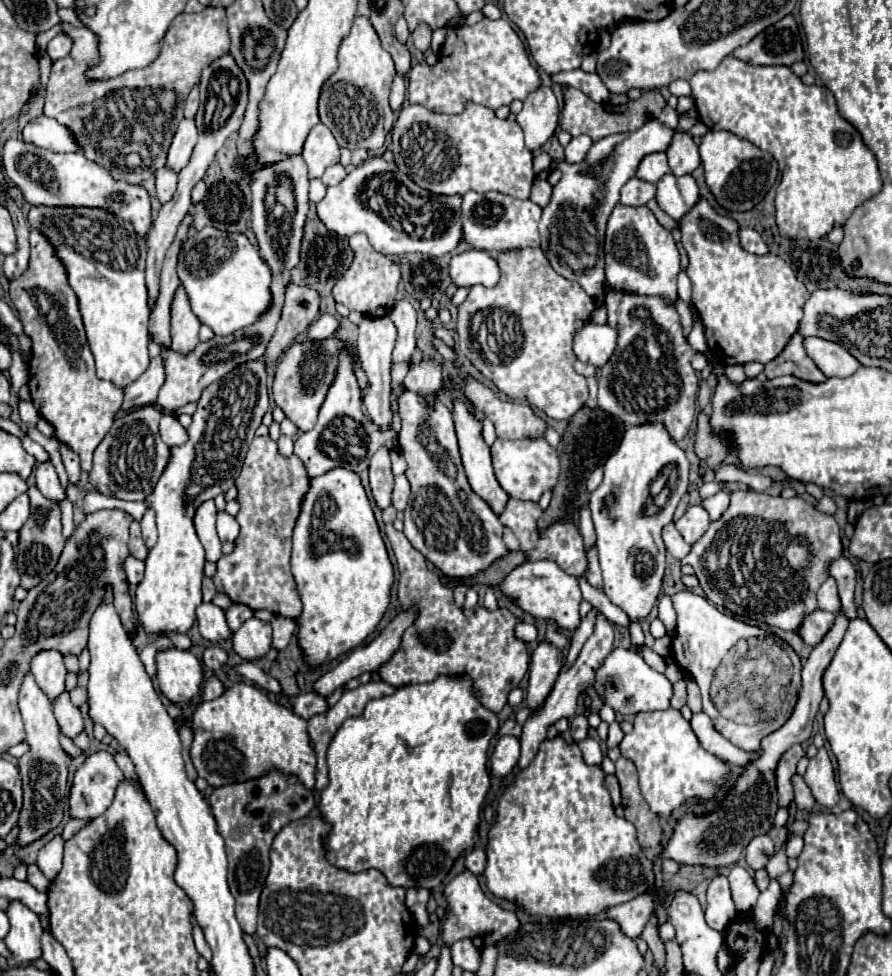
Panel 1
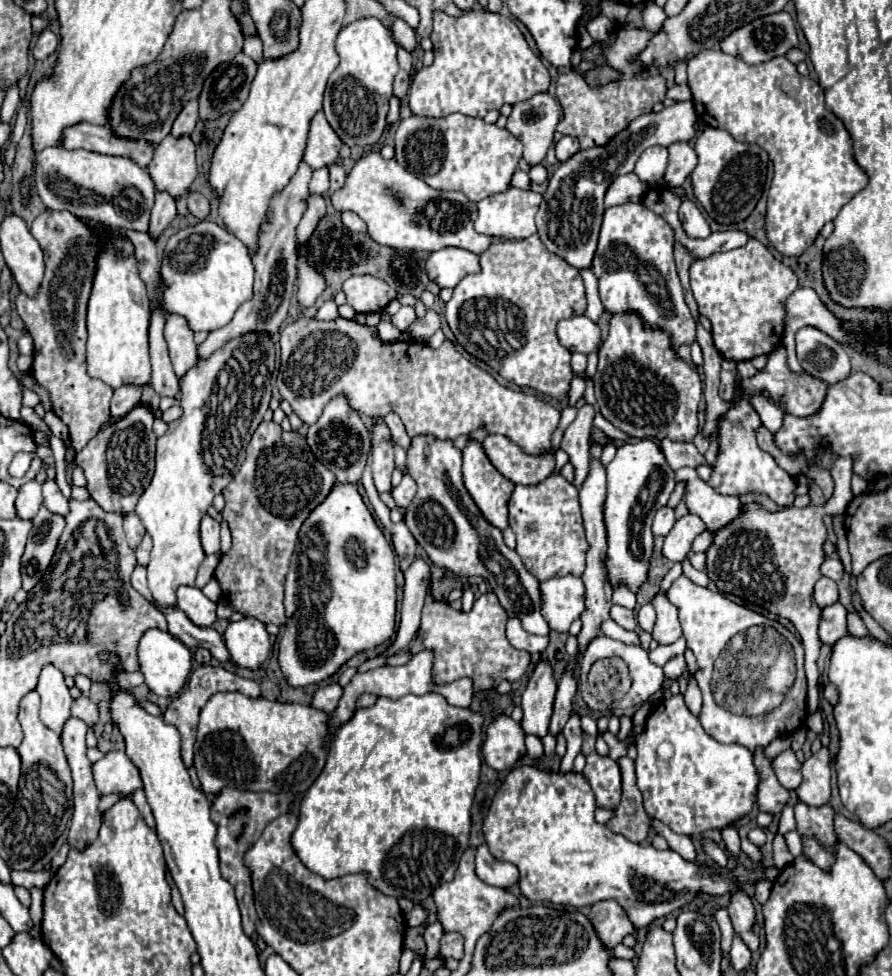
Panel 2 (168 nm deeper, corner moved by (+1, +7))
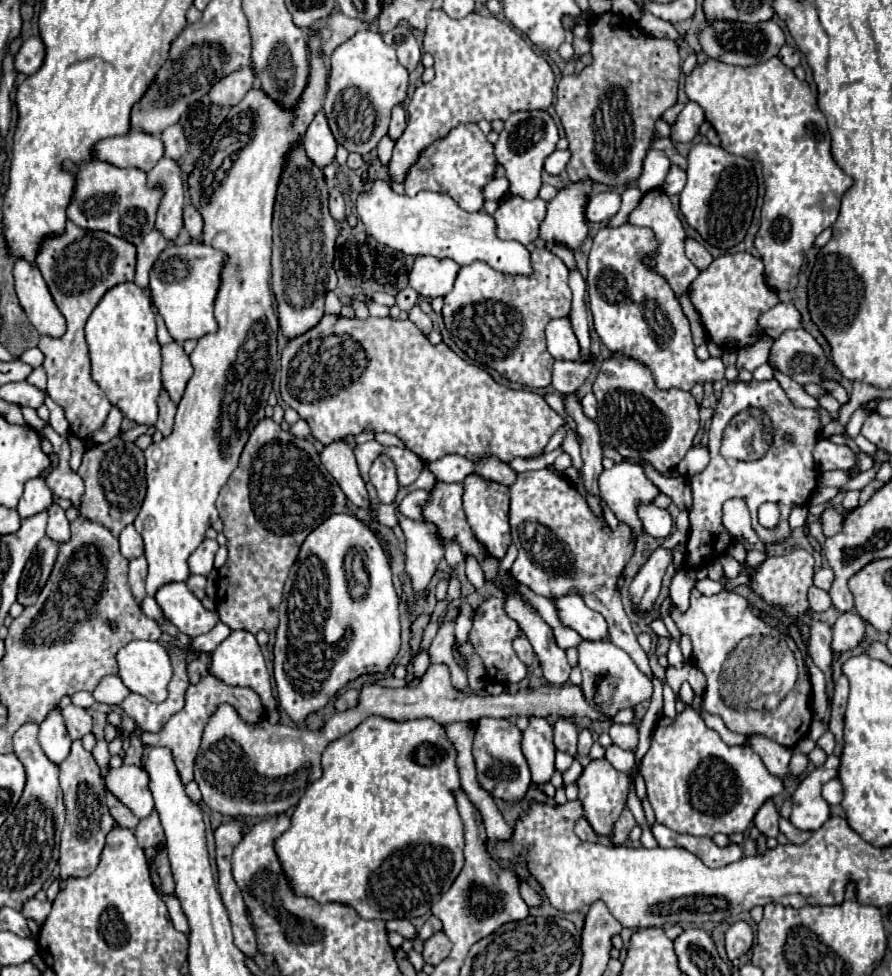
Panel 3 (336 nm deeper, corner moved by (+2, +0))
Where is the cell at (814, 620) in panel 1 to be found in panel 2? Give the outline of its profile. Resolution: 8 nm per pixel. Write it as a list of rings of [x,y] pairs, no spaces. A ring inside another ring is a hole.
[[[841,602],[827,606],[821,612],[821,628],[819,636],[823,644],[835,644],[839,638],[847,636],[847,608]]]

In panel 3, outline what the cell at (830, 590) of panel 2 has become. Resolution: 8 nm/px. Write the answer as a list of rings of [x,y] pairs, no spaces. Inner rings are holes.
[[[810,587],[810,591],[808,591],[808,601],[810,601],[810,609],[812,609],[814,613],[828,611],[828,609],[832,607],[832,599],[830,599],[828,591],[818,589],[818,587]]]

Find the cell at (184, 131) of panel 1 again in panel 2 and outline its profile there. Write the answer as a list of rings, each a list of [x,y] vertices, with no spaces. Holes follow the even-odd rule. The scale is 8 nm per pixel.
[[[167,136],[157,146],[147,172],[159,192],[167,192],[173,200],[179,200],[197,174],[195,146],[191,138],[183,136],[181,140],[173,140],[173,136]]]

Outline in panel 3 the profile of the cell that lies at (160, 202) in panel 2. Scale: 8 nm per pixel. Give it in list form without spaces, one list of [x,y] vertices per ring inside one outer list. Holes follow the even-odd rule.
[[[150,231],[148,235],[144,235],[142,243],[138,245],[138,265],[136,265],[136,279],[134,283],[140,287],[148,285],[148,273],[154,265],[154,261],[158,259],[158,255],[166,249],[168,241],[164,239],[164,235],[160,235],[160,231]]]

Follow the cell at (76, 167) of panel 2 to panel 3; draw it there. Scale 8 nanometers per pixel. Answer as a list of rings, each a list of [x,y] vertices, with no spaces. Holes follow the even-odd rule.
[[[92,159],[80,169],[74,163],[64,163],[64,171],[74,171],[74,193],[68,203],[66,215],[72,223],[90,231],[108,231],[134,245],[142,241],[142,235],[154,229],[156,209],[160,205],[162,191],[146,187],[146,173],[140,169],[120,169],[110,163]]]

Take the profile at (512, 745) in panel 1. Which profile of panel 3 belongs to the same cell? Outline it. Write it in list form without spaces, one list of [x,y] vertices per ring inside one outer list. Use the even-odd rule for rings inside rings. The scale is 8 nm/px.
[[[480,719],[476,723],[476,735],[472,747],[476,761],[476,775],[478,775],[478,783],[494,797],[506,801],[518,801],[528,791],[530,771],[520,751],[520,741],[522,741],[522,731],[508,719]]]

